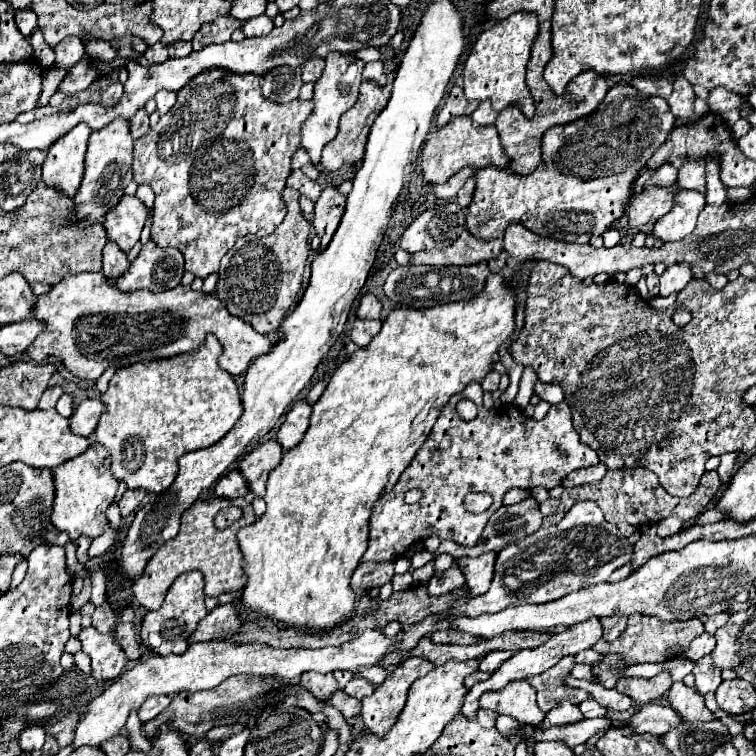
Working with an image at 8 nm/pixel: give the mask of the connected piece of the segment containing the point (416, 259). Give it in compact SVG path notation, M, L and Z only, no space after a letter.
M464 231L450 247L420 251L410 257L410 265L472 265L488 259L496 259L502 253L502 239L482 241L470 231Z

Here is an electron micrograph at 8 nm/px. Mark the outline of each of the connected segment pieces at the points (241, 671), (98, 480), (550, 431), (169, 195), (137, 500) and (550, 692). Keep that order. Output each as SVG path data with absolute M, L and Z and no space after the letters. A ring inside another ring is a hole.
M368 629L364 631L358 639L344 643L340 647L324 647L324 649L272 649L268 645L232 645L228 641L206 641L206 643L192 643L186 653L182 655L152 655L146 661L140 661L138 665L134 665L132 669L128 669L126 673L122 673L100 697L92 699L88 703L88 711L84 715L80 715L80 723L76 727L76 739L74 739L74 747L82 747L82 745L100 745L112 737L116 737L120 733L120 729L126 725L128 713L134 707L140 707L144 699L148 699L150 695L172 695L172 693L180 693L180 691L202 691L202 689L214 689L216 685L220 685L224 679L232 677L232 675L278 675L282 679L288 681L298 681L300 675L304 671L316 671L316 673L330 673L336 669L342 671L358 671L360 665L372 667L376 665L384 653L388 649L394 649L396 643L402 639L402 633L398 637L386 637L382 631L376 629Z
M90 439L88 449L64 465L58 465L52 471L54 477L54 507L52 507L52 525L60 531L66 531L70 535L70 541L78 539L80 535L86 535L90 539L96 539L108 529L106 509L110 507L116 489L120 481L110 473L110 461L108 451Z
M452 397L450 403L442 409L442 415L436 421L428 441L420 449L416 461L412 461L412 465L402 473L396 487L384 494L380 501L374 505L372 517L370 517L370 541L368 541L368 549L362 557L362 561L376 561L376 563L396 561L396 557L406 553L412 543L416 543L418 539L428 539L432 535L436 535L440 539L456 541L460 545L476 545L490 515L502 507L502 499L508 489L512 489L512 487L526 489L526 491L534 489L534 487L552 489L552 487L560 485L568 473L572 473L576 469L598 465L598 461L600 459L596 457L596 451L588 449L588 445L584 445L580 441L580 437L572 425L570 409L566 403L554 405L550 409L550 413L546 415L546 419L542 419L542 421L534 421L534 419L526 417L522 411L518 411L516 405L502 405L500 409L490 409L490 411L486 411L484 405L480 405L478 417L472 421L464 421L456 413L456 405L454 405L454 397ZM412 487L422 489L424 495L416 505L406 505L404 493ZM468 493L490 493L494 497L494 505L486 513L474 515L464 509L464 497Z
M210 69L206 73L200 73L198 77L194 77L184 89L178 91L178 101L176 105L170 109L168 115L162 115L156 127L150 127L150 131L134 141L134 181L138 185L150 185L152 191L156 193L156 203L154 203L154 217L152 217L152 241L160 247L176 247L182 251L184 259L186 259L186 271L194 273L200 279L206 279L212 273L218 273L220 269L220 261L222 257L228 253L228 249L244 235L270 235L282 221L284 221L284 213L288 209L284 209L284 201L280 197L282 189L286 189L286 179L292 173L290 169L290 159L294 155L294 151L300 147L300 127L304 123L304 119L312 113L312 105L314 101L292 101L292 103L272 103L268 99L262 97L260 93L260 77L248 73L248 75L236 75L230 71L222 71L222 69Z
M128 489L128 491L122 495L120 503L118 503L122 517L128 517L130 513L134 513L134 511L142 505L144 497L146 497L146 491L144 491L144 489Z
M564 657L560 663L556 663L556 667L548 669L544 675L528 677L528 683L538 693L538 707L542 711L550 711L562 701L580 705L588 697L588 691L570 689L564 685L564 679L570 675L572 667L574 667L574 657Z

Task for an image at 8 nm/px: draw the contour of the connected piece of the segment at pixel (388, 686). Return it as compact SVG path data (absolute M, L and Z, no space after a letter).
M408 657L386 677L384 683L374 689L370 697L364 697L362 719L366 729L378 737L388 733L388 729L404 709L410 685L424 673L428 673L428 659Z

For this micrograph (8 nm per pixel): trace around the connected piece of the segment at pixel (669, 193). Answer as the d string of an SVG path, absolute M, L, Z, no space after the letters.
M654 185L644 187L640 193L632 193L632 201L628 201L628 209L620 221L614 221L612 227L618 231L638 229L648 223L656 223L662 215L666 215L672 207L678 185L660 189Z

